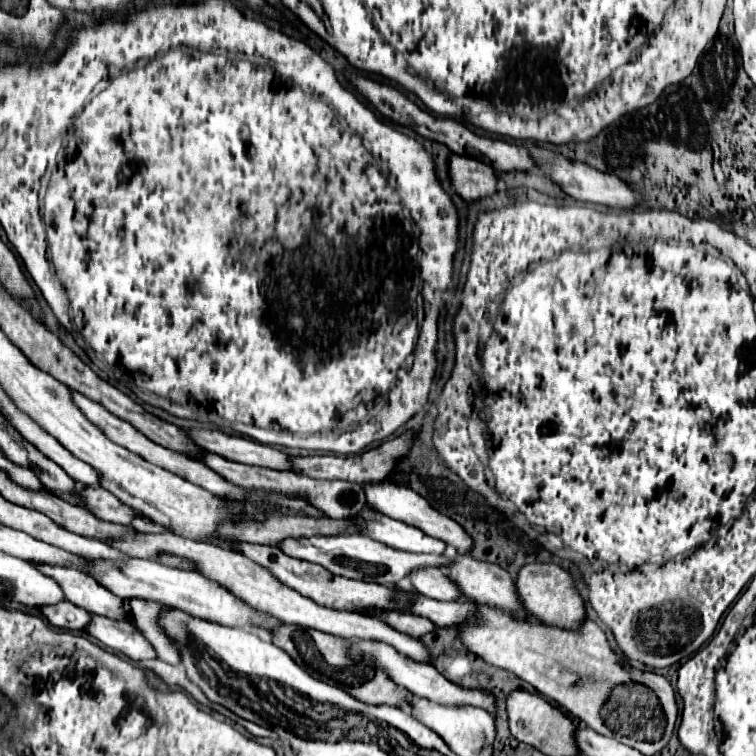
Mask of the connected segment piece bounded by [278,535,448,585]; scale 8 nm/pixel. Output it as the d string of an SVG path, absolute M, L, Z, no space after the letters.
M314 535L314 537L288 537L278 543L278 549L284 551L288 557L304 559L310 563L318 563L332 571L334 575L342 575L348 579L360 579L380 585L396 585L408 571L424 565L444 565L448 559L442 555L408 555L408 551L396 551L392 547L384 547L372 539L364 539L362 535Z

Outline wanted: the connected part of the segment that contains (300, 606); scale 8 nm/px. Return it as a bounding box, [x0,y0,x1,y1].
[112,531,428,663]

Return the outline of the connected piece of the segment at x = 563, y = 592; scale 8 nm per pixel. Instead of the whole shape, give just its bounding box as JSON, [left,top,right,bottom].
[514,563,586,627]

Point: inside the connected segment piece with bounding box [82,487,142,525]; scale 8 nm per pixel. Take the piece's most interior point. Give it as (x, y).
(101, 503)

